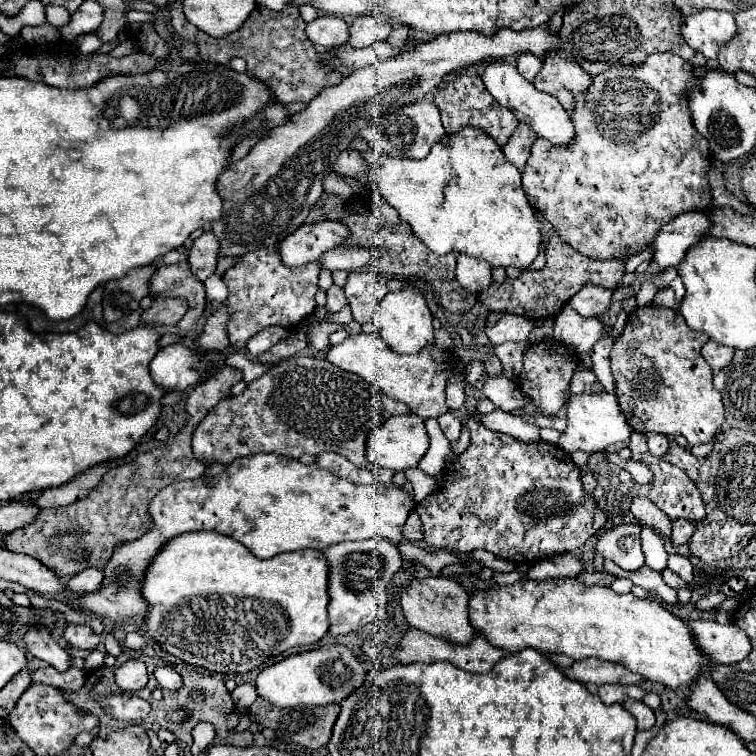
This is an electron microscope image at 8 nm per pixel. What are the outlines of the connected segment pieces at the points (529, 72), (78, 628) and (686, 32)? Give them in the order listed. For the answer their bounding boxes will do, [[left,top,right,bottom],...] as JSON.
[[517,53,543,81],[63,623,99,651],[681,9,737,59]]

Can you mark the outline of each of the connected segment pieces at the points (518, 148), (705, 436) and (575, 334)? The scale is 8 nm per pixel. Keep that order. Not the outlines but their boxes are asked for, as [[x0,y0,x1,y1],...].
[[503,127,537,171],[611,307,725,445],[553,307,603,353]]

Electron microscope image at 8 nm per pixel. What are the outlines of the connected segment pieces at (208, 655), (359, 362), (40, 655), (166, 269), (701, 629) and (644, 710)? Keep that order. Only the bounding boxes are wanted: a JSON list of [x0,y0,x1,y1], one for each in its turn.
[[141,531,329,675],[327,333,459,419],[23,627,69,671],[153,265,205,335],[687,619,751,663],[623,699,655,731]]

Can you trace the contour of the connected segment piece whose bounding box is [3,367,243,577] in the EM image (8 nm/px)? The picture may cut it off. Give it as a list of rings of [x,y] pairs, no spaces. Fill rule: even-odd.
[[[225,367],[221,375],[211,375],[209,379],[201,381],[197,387],[187,397],[187,423],[185,427],[177,433],[173,441],[169,441],[163,447],[155,447],[145,453],[137,453],[131,461],[119,463],[111,467],[103,479],[89,491],[87,497],[77,499],[75,503],[67,507],[57,507],[55,513],[53,509],[39,511],[35,521],[15,529],[13,533],[3,535],[3,543],[9,551],[25,553],[35,559],[39,559],[45,567],[49,567],[55,575],[65,575],[73,577],[79,571],[85,571],[89,567],[105,569],[109,563],[113,551],[117,545],[135,541],[141,535],[145,535],[153,523],[143,521],[147,517],[147,507],[151,499],[167,485],[175,481],[183,481],[193,477],[191,467],[183,455],[193,455],[191,451],[191,435],[197,427],[197,423],[213,409],[221,399],[229,397],[231,387],[243,379],[243,373],[235,367]]]

